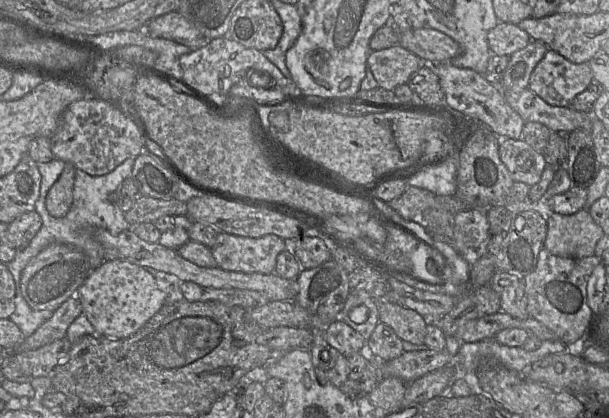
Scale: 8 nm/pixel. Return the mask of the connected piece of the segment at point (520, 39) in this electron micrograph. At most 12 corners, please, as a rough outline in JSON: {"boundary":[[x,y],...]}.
{"boundary":[[499,22],[487,34],[492,55],[511,56],[530,36],[515,24]]}

